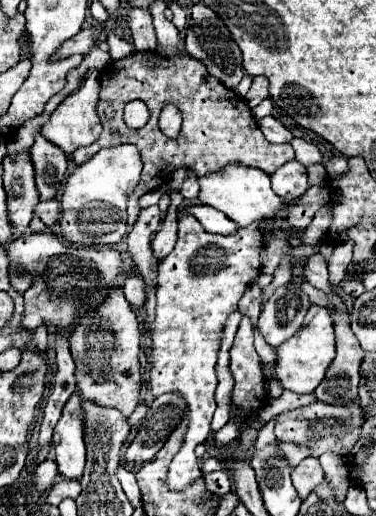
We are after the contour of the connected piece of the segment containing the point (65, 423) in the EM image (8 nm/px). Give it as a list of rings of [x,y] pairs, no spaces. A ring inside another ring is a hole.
[[[75,391],[67,401],[59,423],[53,433],[55,461],[63,477],[81,481],[85,467],[85,443],[83,443],[83,409],[79,407],[81,393]]]

